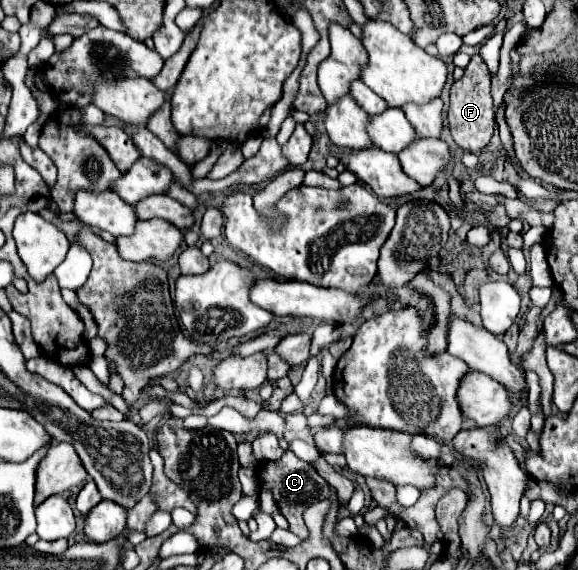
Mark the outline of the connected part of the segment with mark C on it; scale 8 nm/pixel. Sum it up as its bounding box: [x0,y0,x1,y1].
[258,451,340,539]

